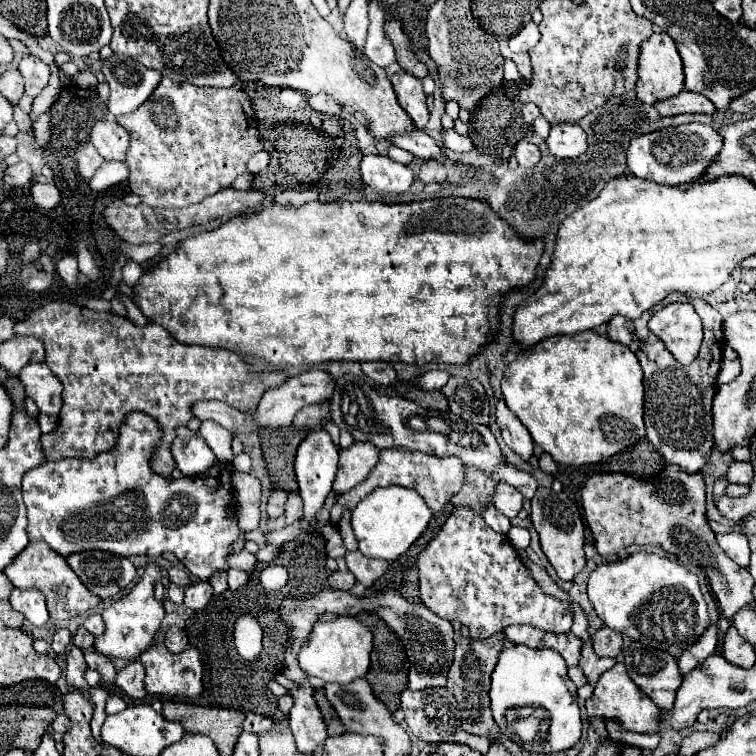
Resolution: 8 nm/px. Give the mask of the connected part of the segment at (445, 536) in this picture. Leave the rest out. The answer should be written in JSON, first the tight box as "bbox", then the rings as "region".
{"bbox":[417,506,573,638],"region":[[[459,506],[453,510],[453,514],[441,526],[439,534],[417,556],[417,568],[419,568],[421,602],[441,618],[447,618],[449,622],[457,620],[463,626],[467,626],[471,630],[471,638],[493,636],[511,624],[531,624],[539,630],[553,634],[563,634],[569,632],[571,628],[573,622],[571,606],[553,596],[545,596],[539,584],[533,580],[527,566],[523,564],[521,556],[513,548],[509,536],[491,530],[483,522],[483,518],[477,516],[475,510],[471,510],[469,506]]]}

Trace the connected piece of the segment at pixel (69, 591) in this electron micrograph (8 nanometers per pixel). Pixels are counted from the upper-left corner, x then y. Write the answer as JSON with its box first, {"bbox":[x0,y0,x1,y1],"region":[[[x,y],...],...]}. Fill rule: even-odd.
{"bbox":[5,542,101,620],"region":[[[29,542],[29,546],[15,558],[15,564],[11,568],[5,568],[7,578],[17,588],[39,588],[47,598],[47,610],[49,616],[55,620],[67,620],[77,614],[83,614],[91,608],[95,608],[101,598],[93,596],[77,578],[77,574],[69,568],[63,556],[59,556],[55,550],[51,550],[43,542]]]}

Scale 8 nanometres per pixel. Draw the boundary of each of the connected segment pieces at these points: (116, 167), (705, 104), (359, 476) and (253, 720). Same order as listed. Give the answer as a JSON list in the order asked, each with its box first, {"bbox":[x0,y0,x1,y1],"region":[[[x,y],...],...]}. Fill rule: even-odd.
[{"bbox":[89,162,127,192],"region":[[[105,162],[95,176],[89,180],[89,188],[93,192],[101,192],[107,190],[119,182],[123,182],[127,178],[127,164],[119,164],[119,162]]]},{"bbox":[655,90,715,116],"region":[[[683,90],[679,96],[675,98],[667,98],[663,102],[655,104],[657,112],[661,116],[677,116],[677,114],[713,114],[715,106],[711,104],[709,98],[705,98],[703,94],[695,94],[695,92],[687,92]]]},{"bbox":[333,442,379,494],"region":[[[355,442],[351,448],[341,450],[333,490],[337,494],[349,492],[367,478],[367,474],[377,466],[377,462],[379,462],[379,450],[367,442]]]},{"bbox":[243,716,273,734],"region":[[[247,716],[243,728],[245,728],[245,732],[261,734],[261,732],[269,732],[273,728],[273,722],[267,716]]]}]

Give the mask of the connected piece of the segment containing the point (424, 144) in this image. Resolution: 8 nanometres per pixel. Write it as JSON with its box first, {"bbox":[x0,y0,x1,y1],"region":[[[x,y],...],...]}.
{"bbox":[391,132,443,160],"region":[[[409,132],[403,136],[395,136],[391,144],[415,154],[415,158],[423,160],[439,160],[443,154],[443,148],[425,132]]]}

